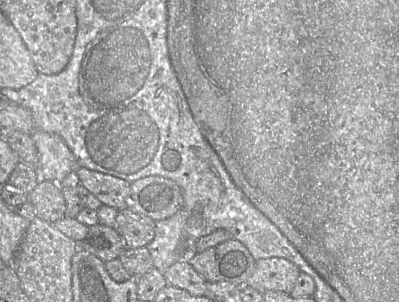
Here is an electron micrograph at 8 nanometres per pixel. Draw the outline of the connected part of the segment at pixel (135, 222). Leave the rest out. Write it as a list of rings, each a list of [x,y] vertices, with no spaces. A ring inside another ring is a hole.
[[[128,207],[119,210],[117,215],[116,229],[124,238],[126,247],[147,246],[154,238],[155,225],[154,219]]]

